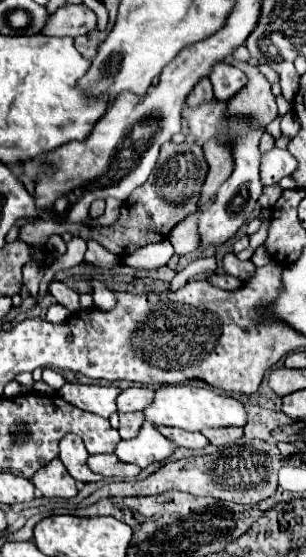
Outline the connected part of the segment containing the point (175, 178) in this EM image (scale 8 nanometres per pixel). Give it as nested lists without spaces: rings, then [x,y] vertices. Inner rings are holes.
[[[187,141],[179,143],[179,145],[165,143],[161,147],[157,167],[153,169],[149,179],[141,187],[137,187],[131,193],[131,197],[123,203],[121,215],[113,225],[87,227],[81,223],[61,223],[61,221],[37,219],[37,221],[29,221],[21,227],[19,239],[29,245],[45,245],[45,241],[51,233],[57,233],[57,235],[71,233],[71,235],[81,237],[83,241],[89,241],[89,239],[101,241],[101,245],[105,245],[109,251],[113,251],[117,255],[133,253],[135,249],[147,245],[147,243],[167,239],[171,229],[181,219],[185,219],[189,213],[193,213],[197,209],[197,197],[201,195],[201,185],[205,181],[205,173],[207,173],[207,163],[205,163],[205,157],[203,157],[203,151],[199,145],[187,143]]]

